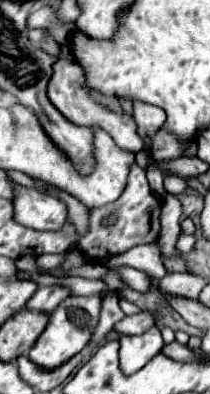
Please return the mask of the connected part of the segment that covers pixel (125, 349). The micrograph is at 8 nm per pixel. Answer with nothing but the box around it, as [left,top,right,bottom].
[120,326,162,374]

